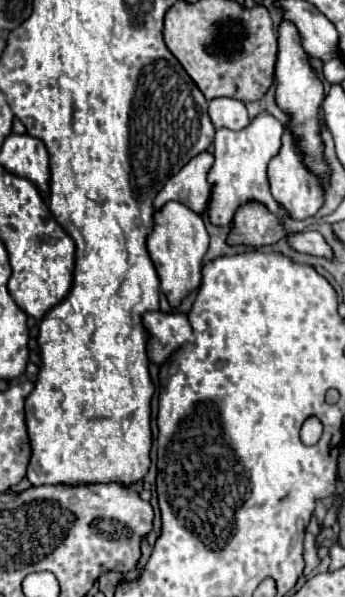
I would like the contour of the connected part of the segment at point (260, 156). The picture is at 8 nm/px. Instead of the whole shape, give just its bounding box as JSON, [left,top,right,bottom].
[208,111,284,225]

